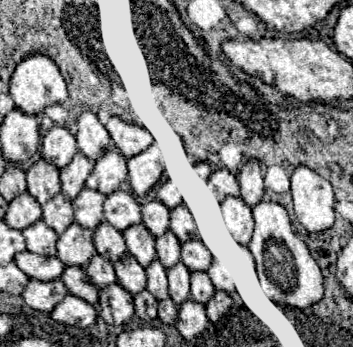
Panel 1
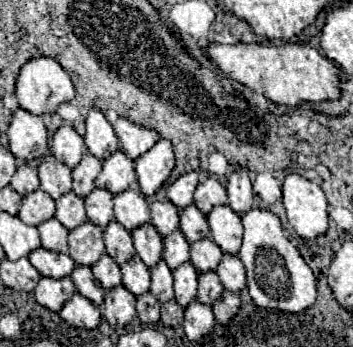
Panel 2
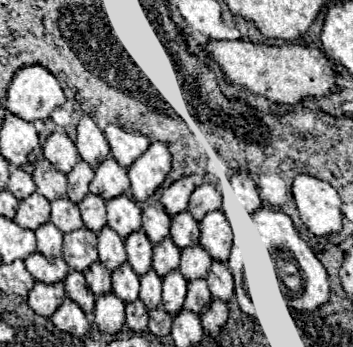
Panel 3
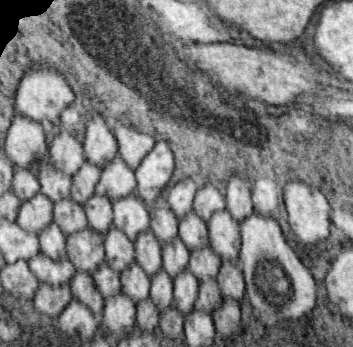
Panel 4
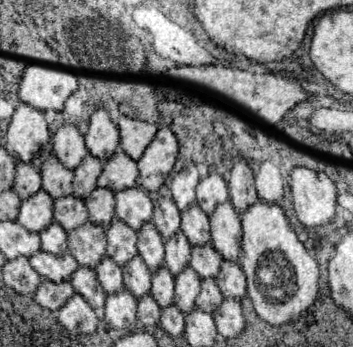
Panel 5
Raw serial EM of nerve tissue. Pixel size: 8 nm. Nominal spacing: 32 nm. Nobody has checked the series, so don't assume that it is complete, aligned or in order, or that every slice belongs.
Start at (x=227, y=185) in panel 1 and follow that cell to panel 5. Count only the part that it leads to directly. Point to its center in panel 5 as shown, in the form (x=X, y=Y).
(x=213, y=191)

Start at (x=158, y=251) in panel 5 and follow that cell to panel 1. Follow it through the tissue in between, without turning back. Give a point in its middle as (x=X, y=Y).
(x=140, y=241)

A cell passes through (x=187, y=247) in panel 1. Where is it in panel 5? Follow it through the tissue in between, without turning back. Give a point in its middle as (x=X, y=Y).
(x=204, y=261)

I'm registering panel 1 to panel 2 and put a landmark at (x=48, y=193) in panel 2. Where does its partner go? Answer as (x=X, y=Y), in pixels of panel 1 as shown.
(x=34, y=200)

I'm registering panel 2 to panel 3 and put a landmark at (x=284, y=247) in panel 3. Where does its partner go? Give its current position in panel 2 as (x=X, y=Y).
(x=272, y=251)

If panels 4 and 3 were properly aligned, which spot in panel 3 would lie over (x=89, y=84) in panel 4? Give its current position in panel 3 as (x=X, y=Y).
(x=79, y=88)

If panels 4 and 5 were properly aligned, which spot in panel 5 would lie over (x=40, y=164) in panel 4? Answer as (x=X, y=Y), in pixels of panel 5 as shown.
(x=43, y=153)

